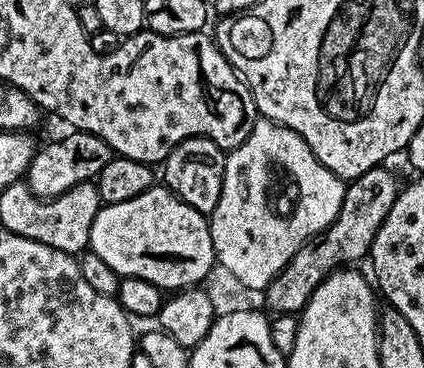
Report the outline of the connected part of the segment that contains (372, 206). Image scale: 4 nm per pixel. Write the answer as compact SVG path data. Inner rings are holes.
M377 167L366 171L360 177L347 182L342 199L342 207L336 220L324 230L319 239L302 246L286 263L286 267L274 278L268 288L263 290L264 301L273 310L273 314L299 314L306 307L314 291L331 273L338 269L355 266L369 256L374 235L378 235L378 227L386 219L390 207L394 207L394 199L398 199L402 181L399 181L388 167Z

